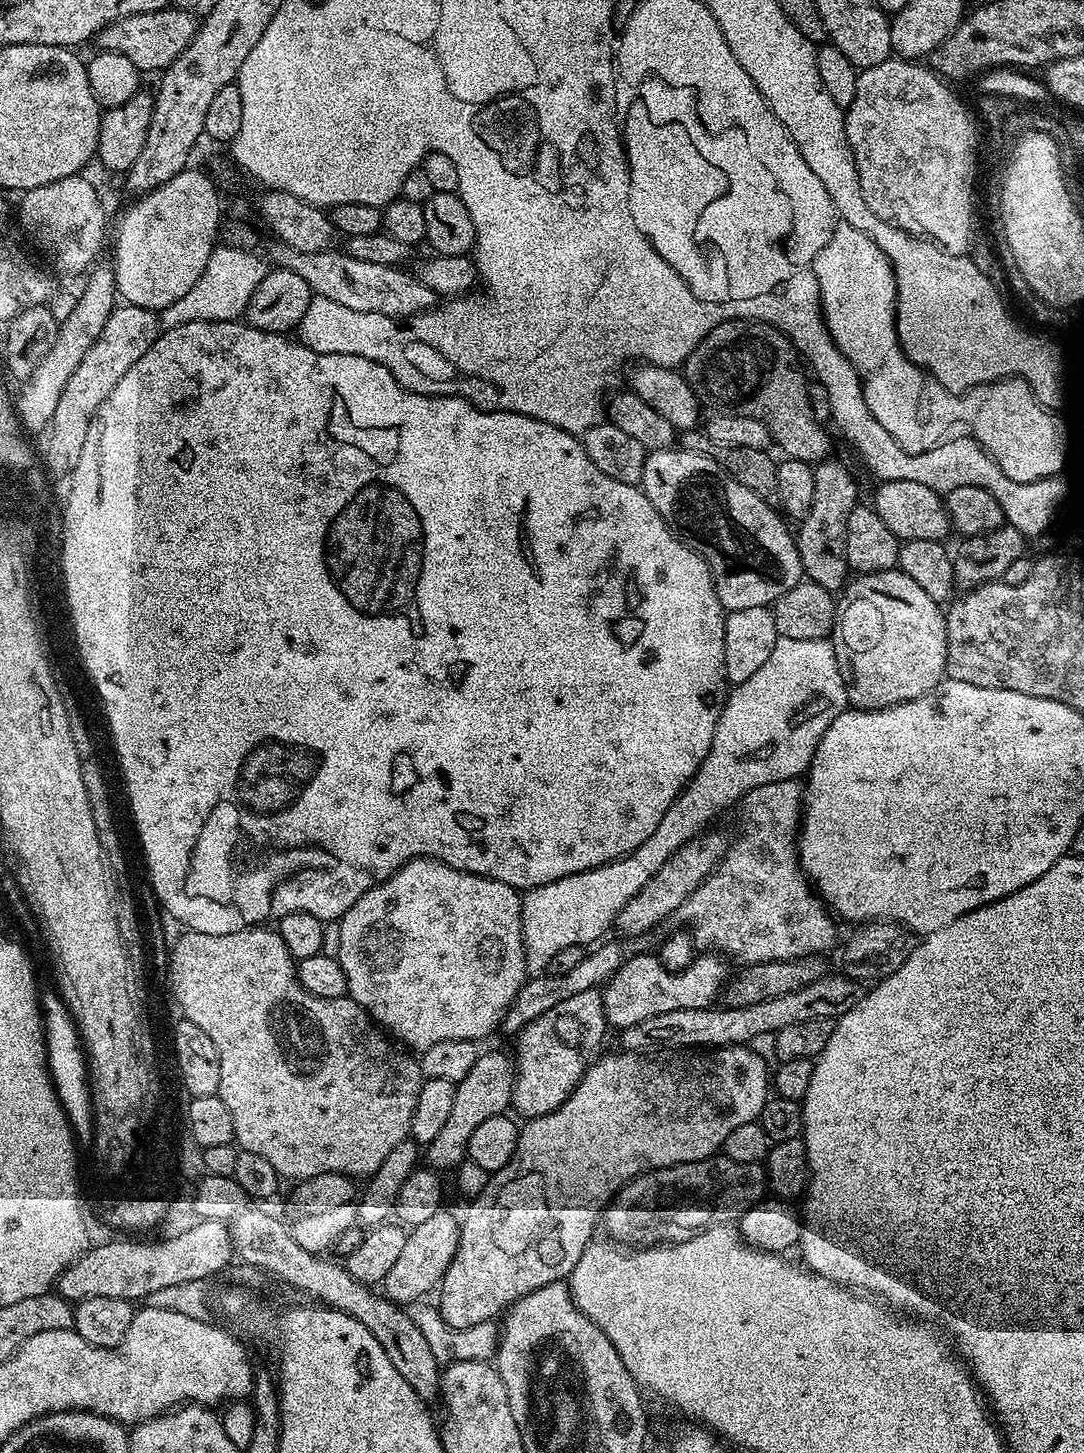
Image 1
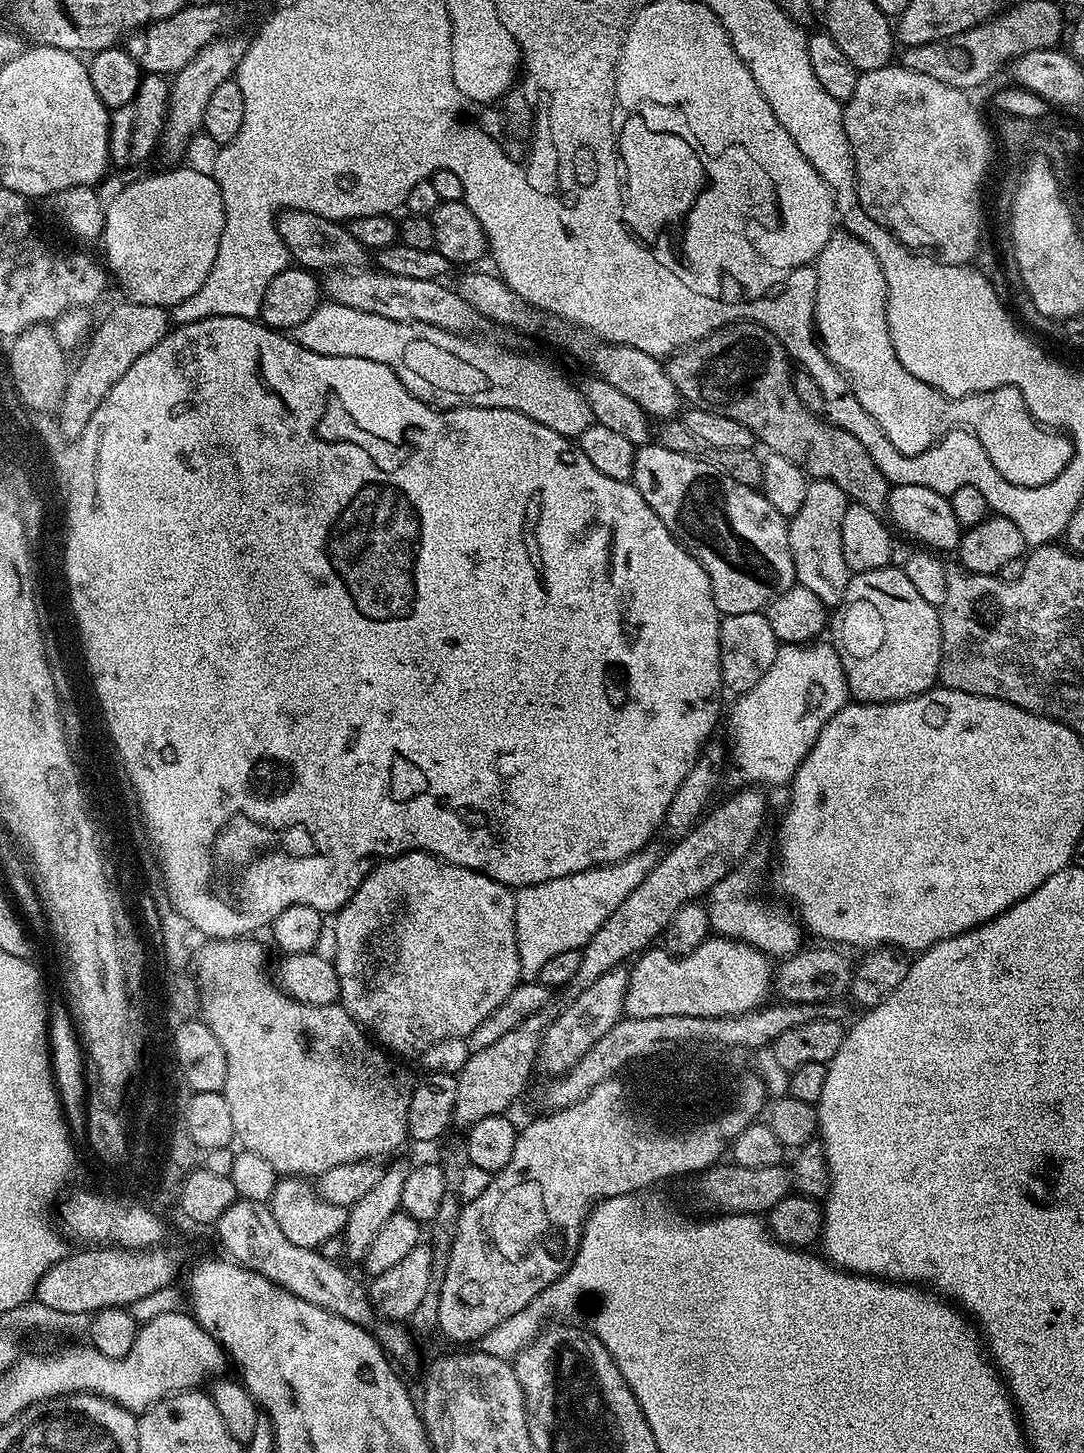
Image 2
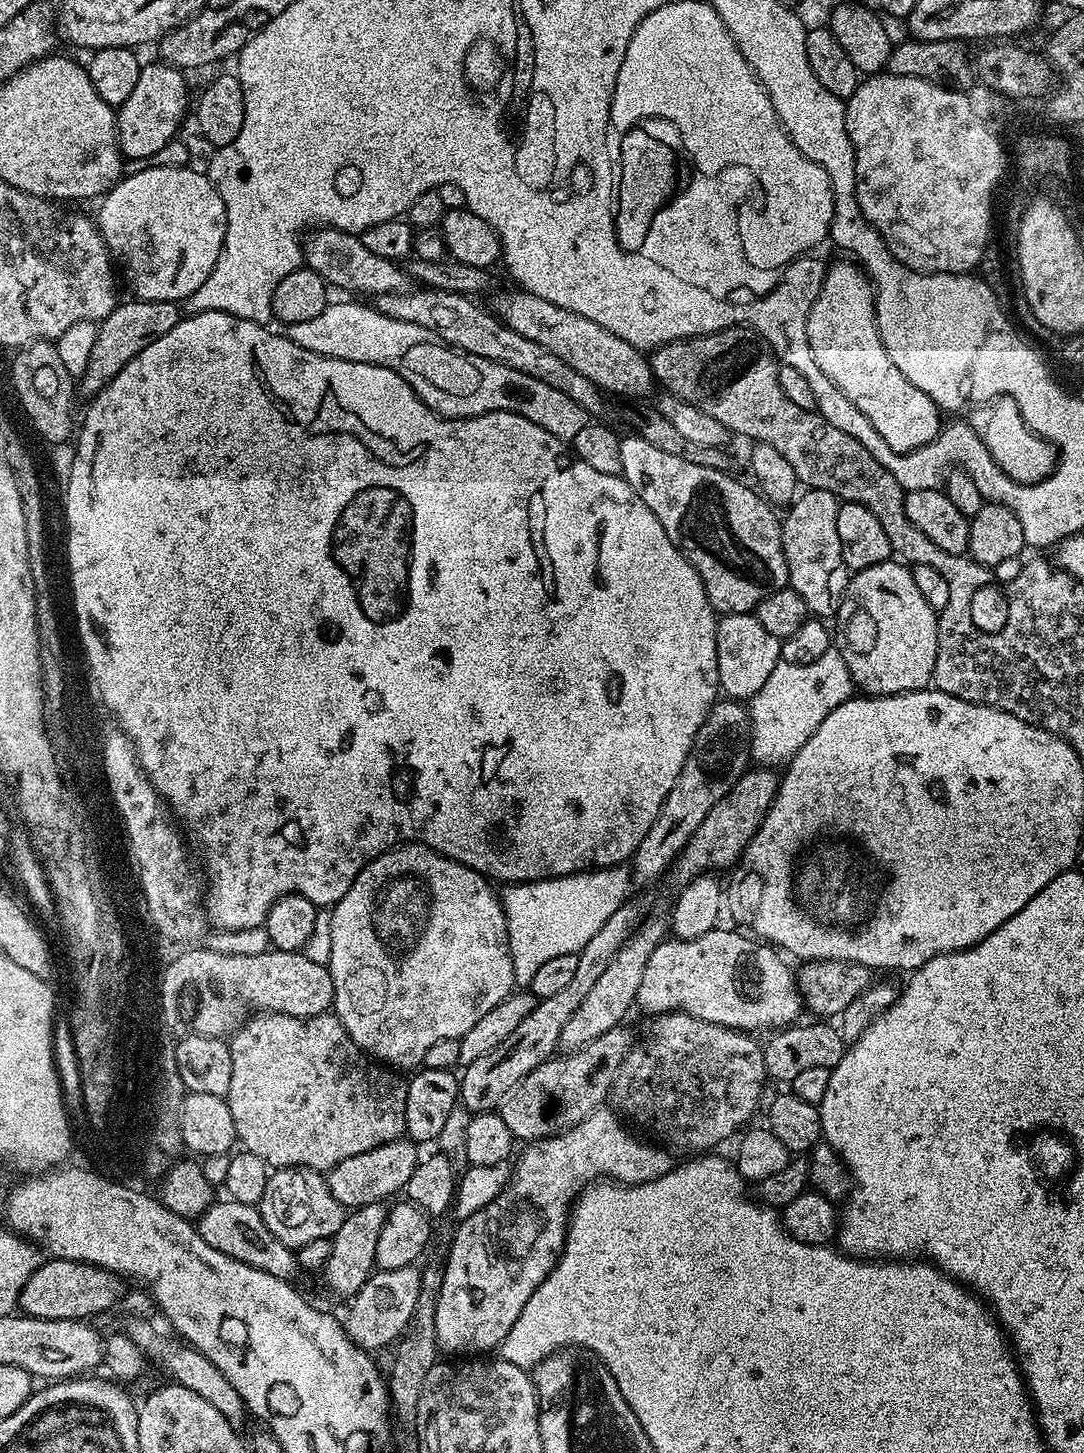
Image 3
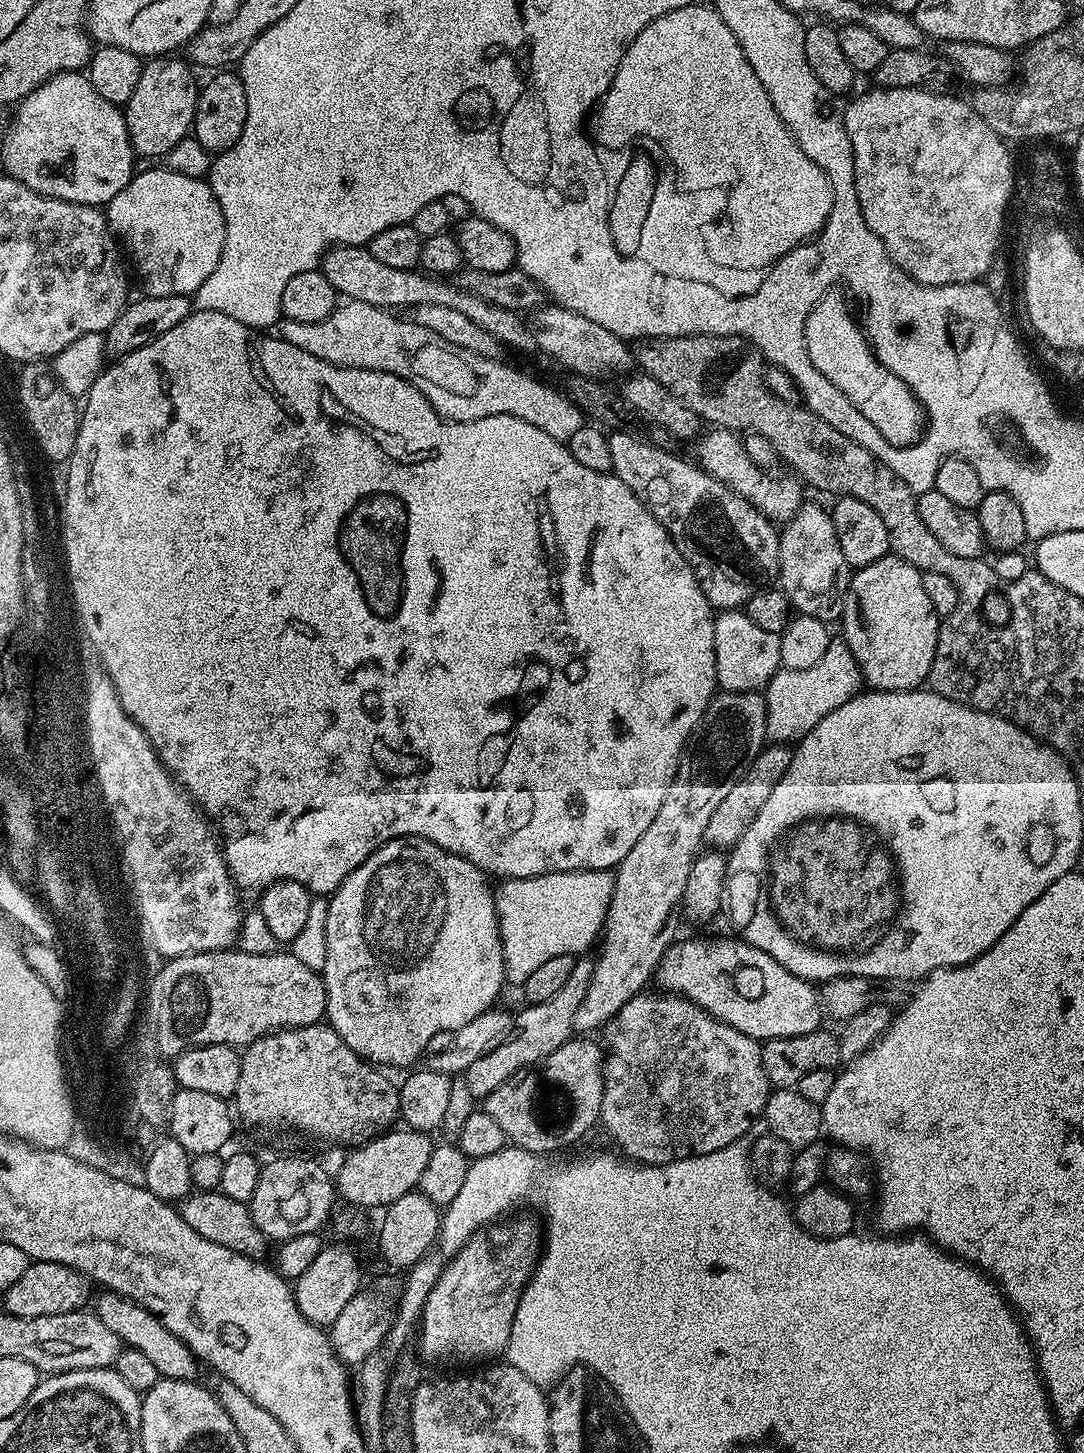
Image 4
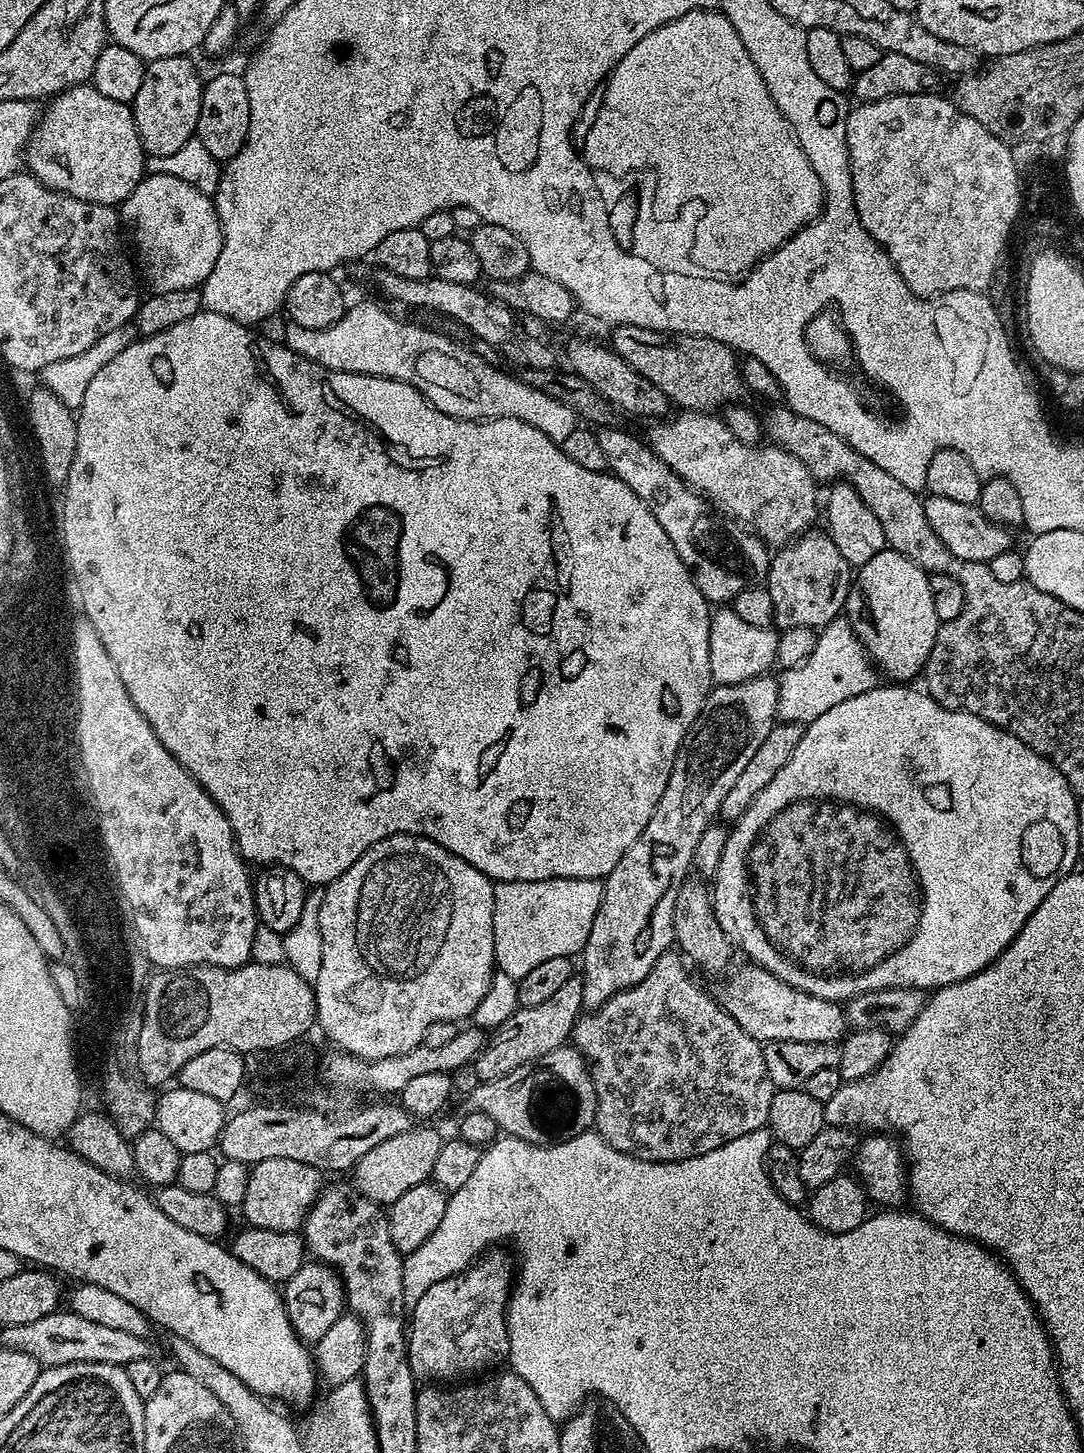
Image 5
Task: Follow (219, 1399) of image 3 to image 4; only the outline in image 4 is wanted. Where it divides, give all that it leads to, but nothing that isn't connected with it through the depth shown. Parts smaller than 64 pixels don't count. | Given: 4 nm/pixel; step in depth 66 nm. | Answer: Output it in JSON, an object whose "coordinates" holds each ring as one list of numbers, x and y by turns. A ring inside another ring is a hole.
{"coordinates":[[106,1290,100,1295,102,1296,94,1305,96,1316,118,1335,125,1347,138,1349,140,1353,146,1355,163,1379,191,1381,197,1379,198,1366,200,1367,198,1358,172,1331,165,1327,156,1315,137,1304,136,1301,125,1299,119,1293]]}

